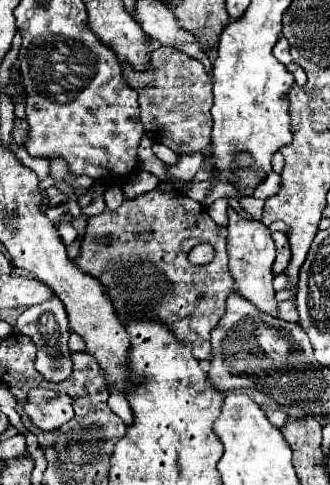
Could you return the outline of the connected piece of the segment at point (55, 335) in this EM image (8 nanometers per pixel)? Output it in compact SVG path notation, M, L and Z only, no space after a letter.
M54 296L38 306L32 306L28 310L24 310L16 322L16 332L30 336L32 342L38 348L38 356L36 356L36 370L48 380L48 382L62 382L70 378L70 372L74 368L72 360L70 360L70 348L68 348L68 316L64 310L64 304Z

